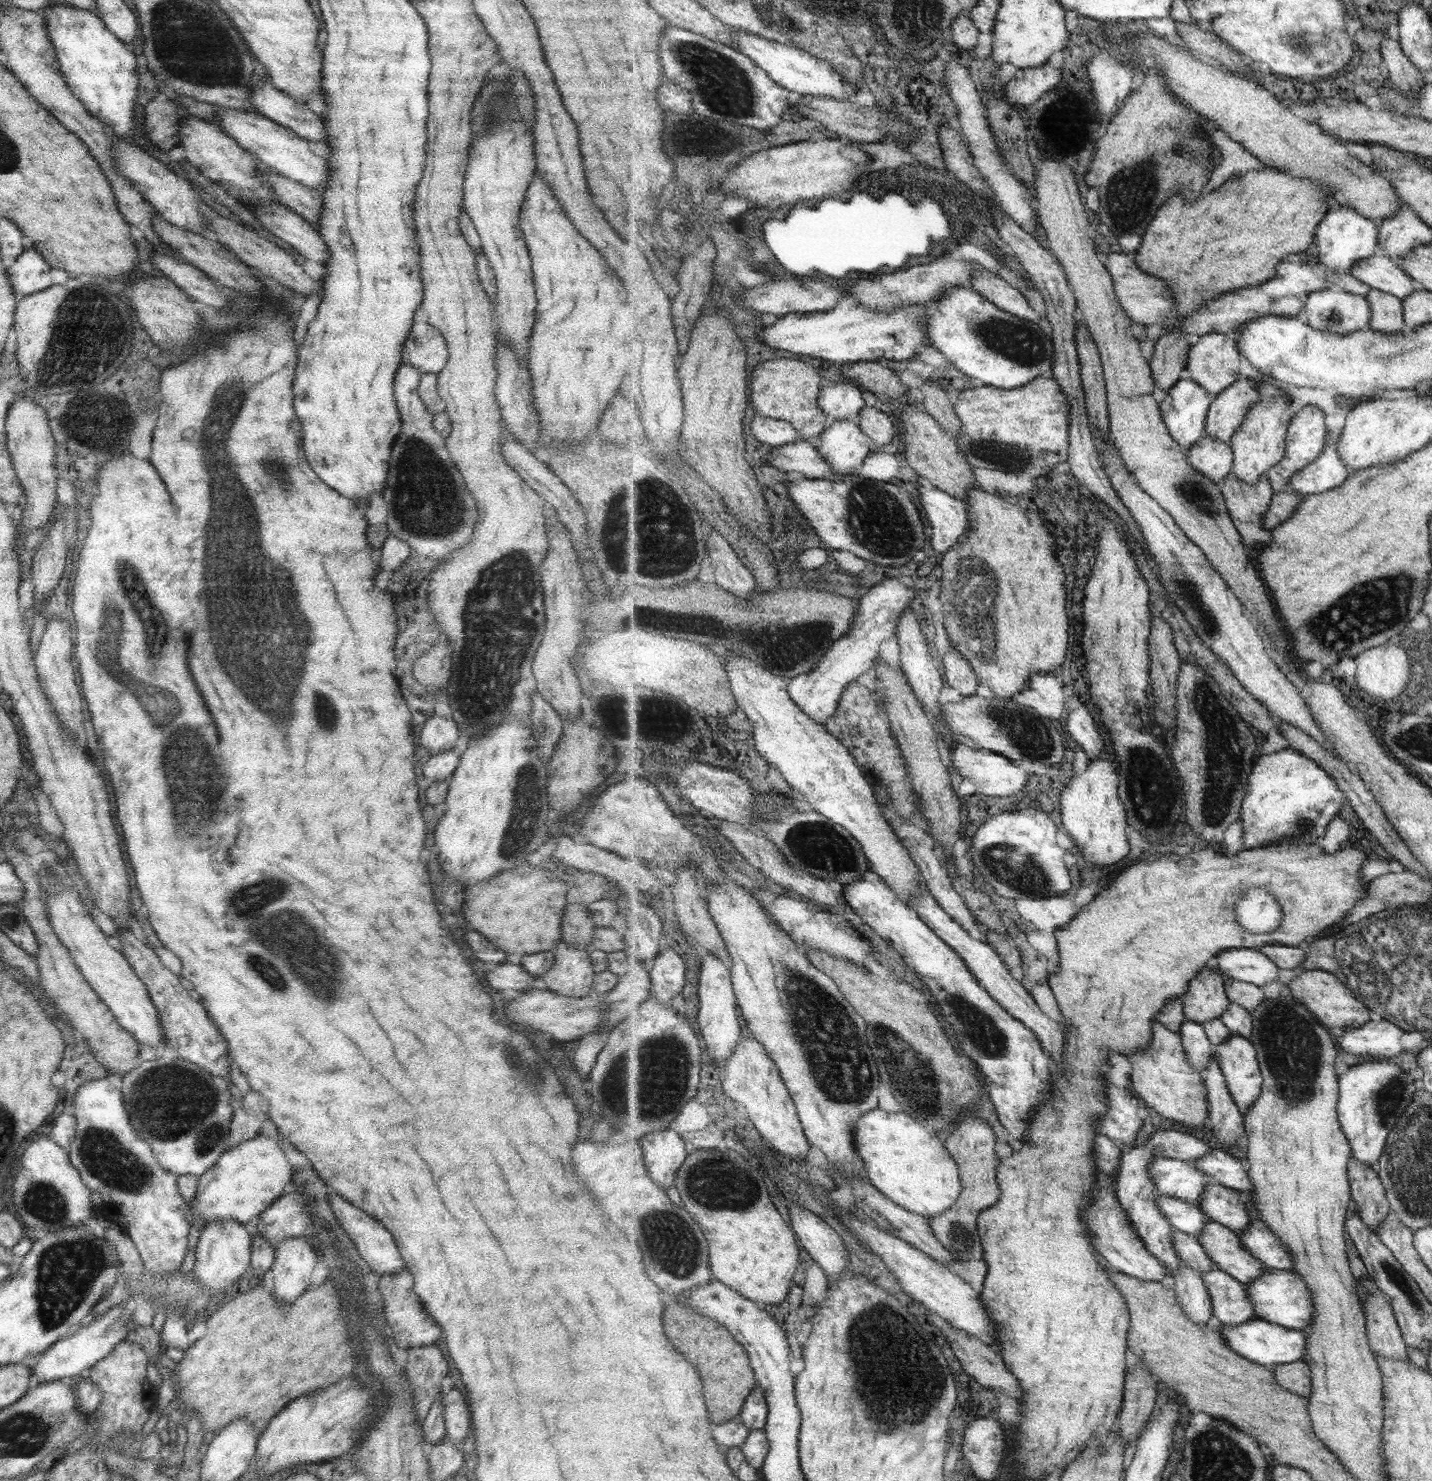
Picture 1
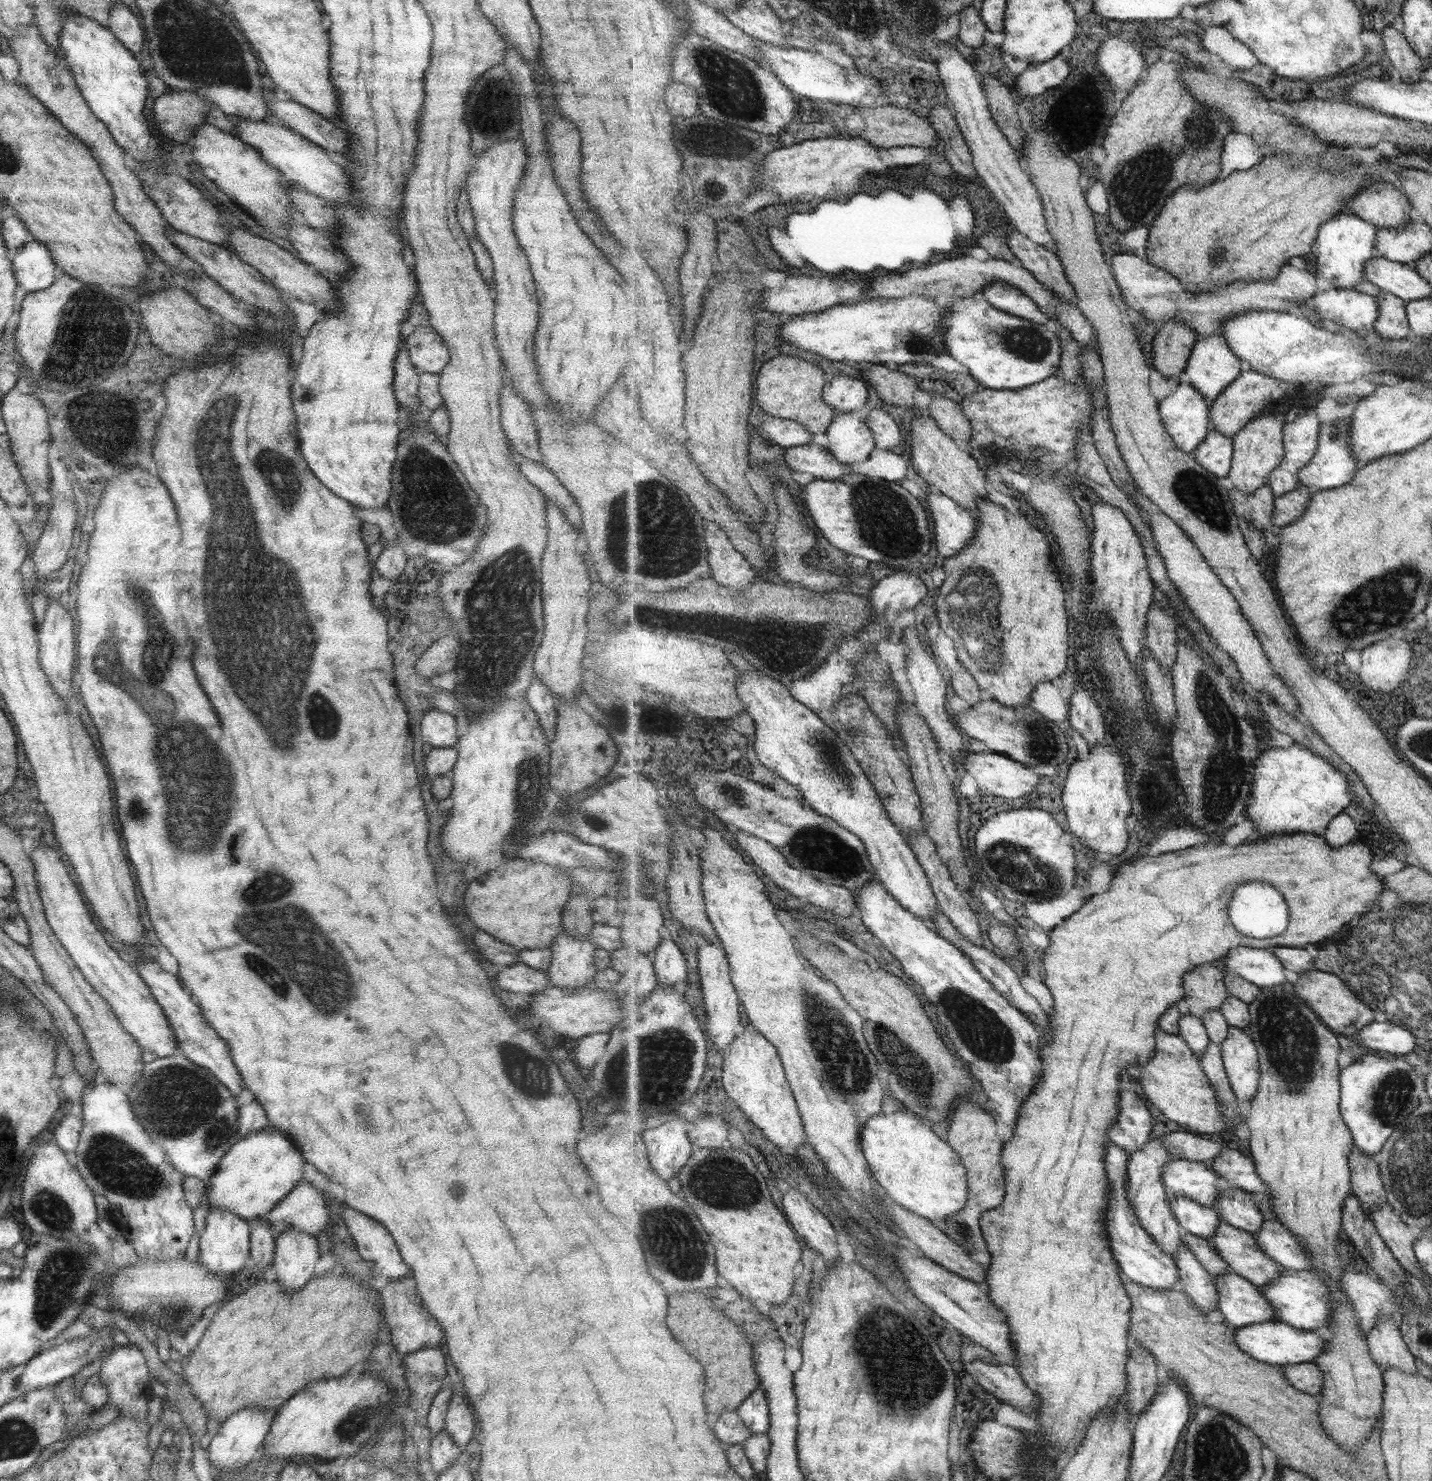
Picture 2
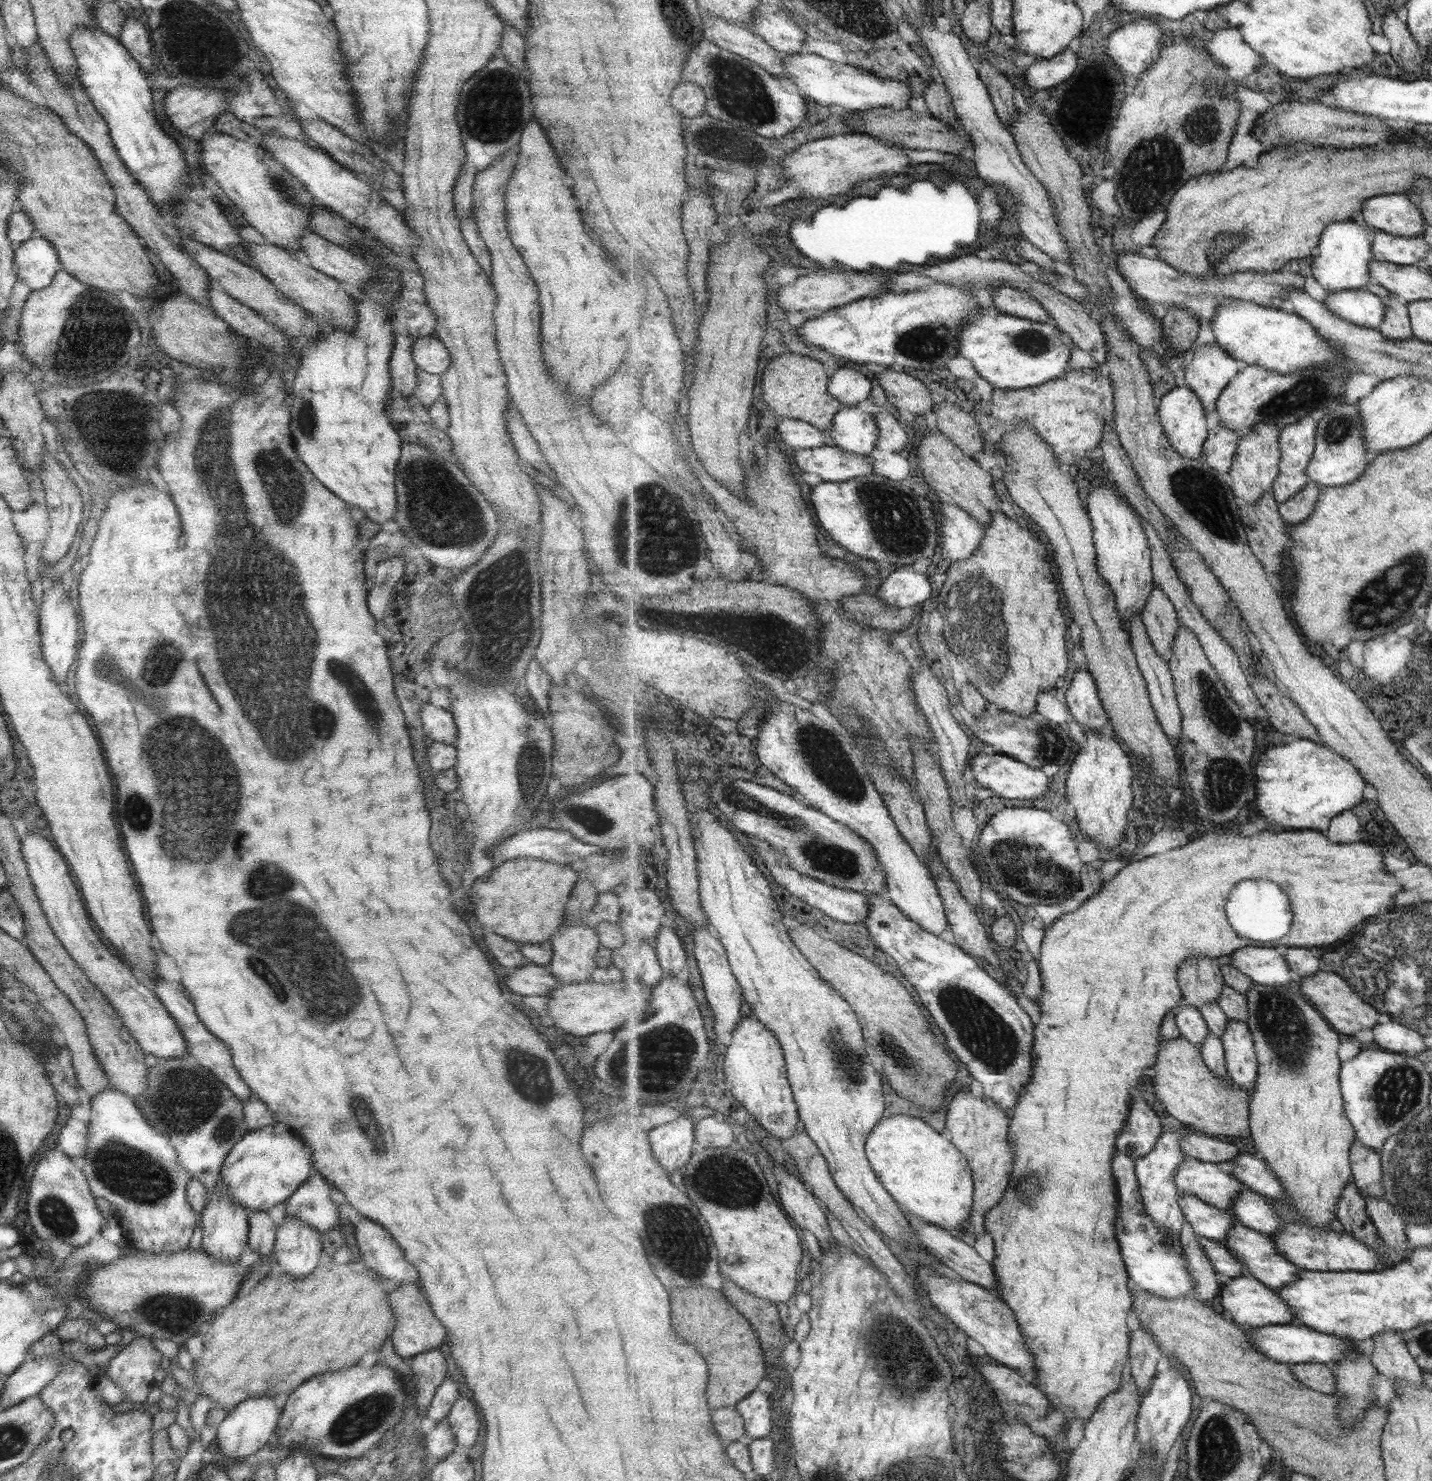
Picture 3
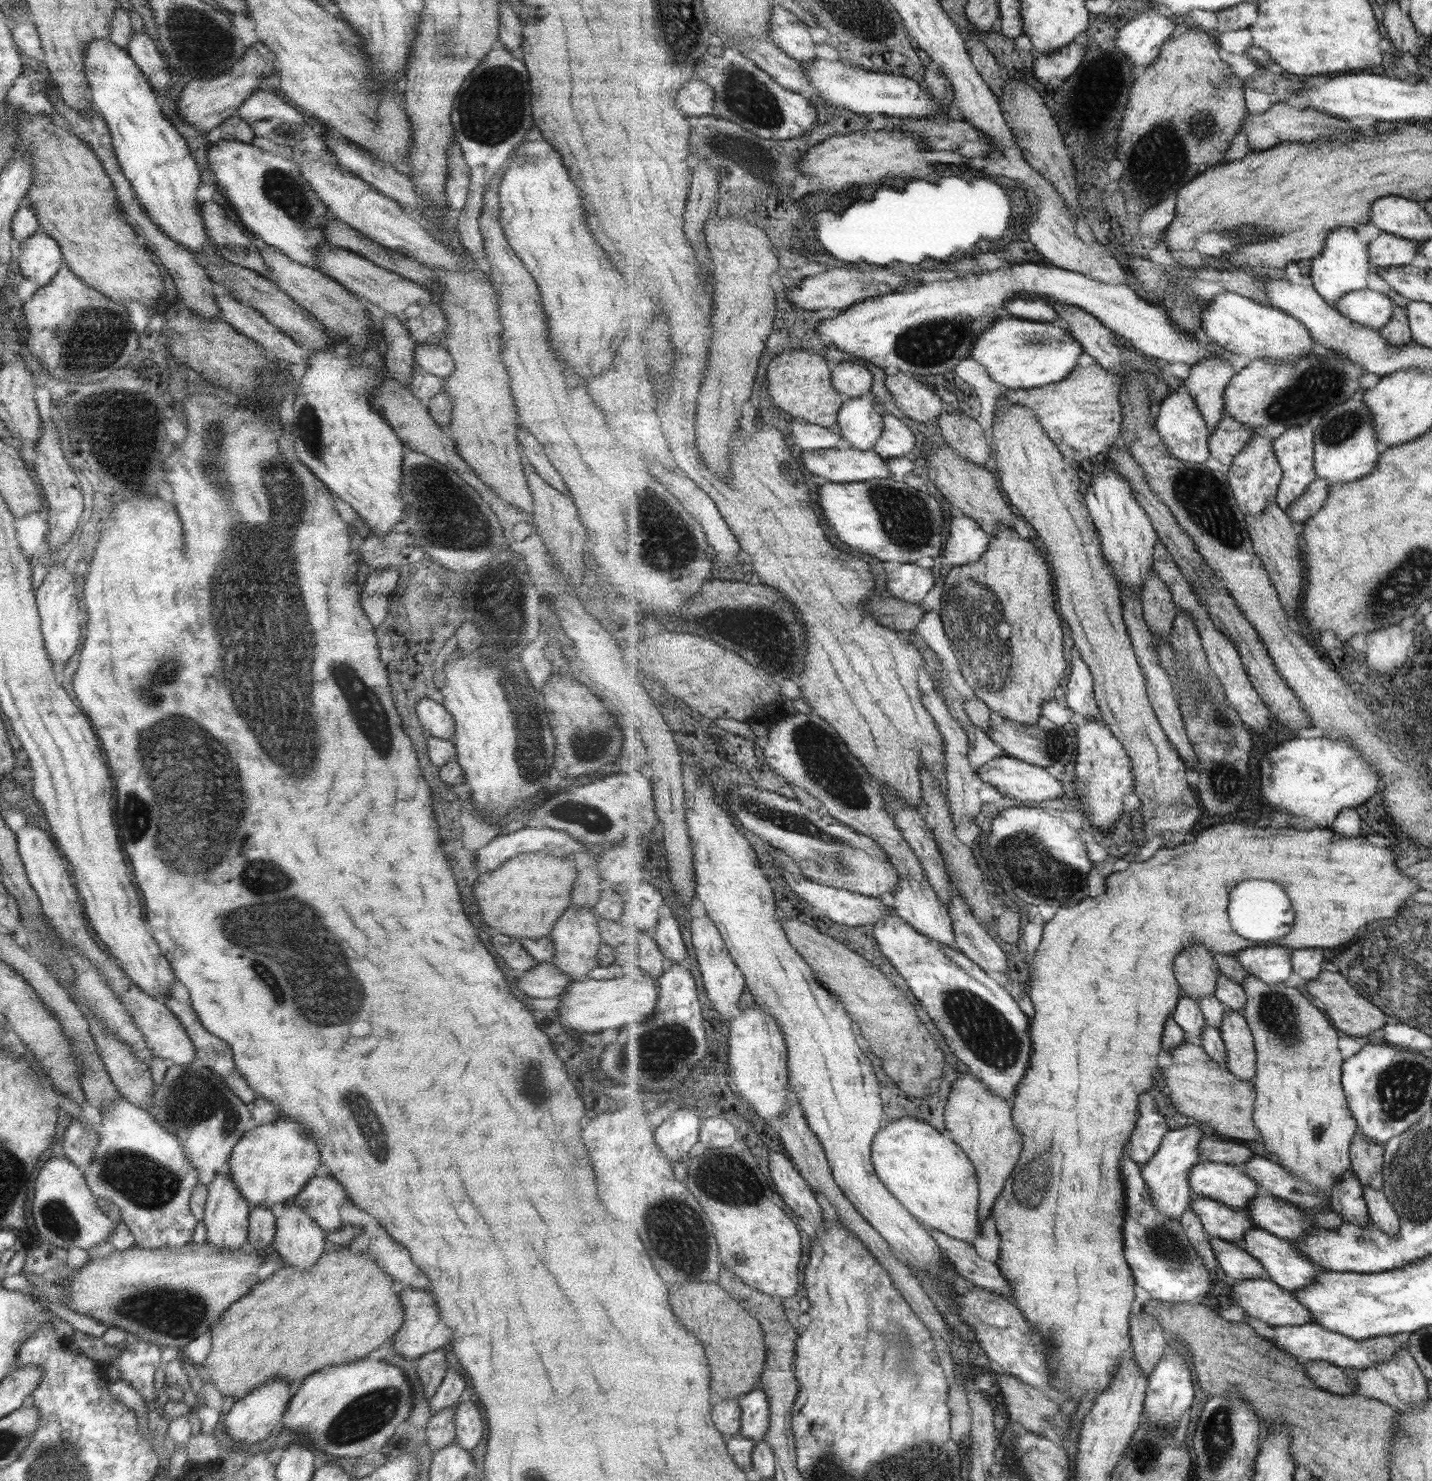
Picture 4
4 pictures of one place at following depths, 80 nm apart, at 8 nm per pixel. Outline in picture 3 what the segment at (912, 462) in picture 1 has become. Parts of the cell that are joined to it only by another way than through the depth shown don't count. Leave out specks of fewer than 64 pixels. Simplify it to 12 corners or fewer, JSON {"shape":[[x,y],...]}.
{"shape":[[944,432],[921,433],[917,464],[937,492],[985,526],[993,476]]}

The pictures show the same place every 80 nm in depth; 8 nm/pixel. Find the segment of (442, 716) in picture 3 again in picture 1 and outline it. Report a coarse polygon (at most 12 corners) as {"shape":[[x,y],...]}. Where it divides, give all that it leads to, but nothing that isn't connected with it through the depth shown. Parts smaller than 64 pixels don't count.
{"shape":[[430,716],[419,742],[430,756],[452,748],[459,729],[452,719]]}

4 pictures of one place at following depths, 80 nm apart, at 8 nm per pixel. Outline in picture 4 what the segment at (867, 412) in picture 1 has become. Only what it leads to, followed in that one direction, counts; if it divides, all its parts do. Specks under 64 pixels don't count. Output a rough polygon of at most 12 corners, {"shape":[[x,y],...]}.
{"shape":[[884,414],[884,431],[875,452],[905,456],[917,446],[913,430]]}

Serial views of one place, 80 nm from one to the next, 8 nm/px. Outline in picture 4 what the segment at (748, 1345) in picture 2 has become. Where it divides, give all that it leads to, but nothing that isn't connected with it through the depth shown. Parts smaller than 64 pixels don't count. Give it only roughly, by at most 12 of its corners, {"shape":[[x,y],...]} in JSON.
{"shape":[[719,1282],[675,1284],[715,1401],[759,1388],[764,1330]]}

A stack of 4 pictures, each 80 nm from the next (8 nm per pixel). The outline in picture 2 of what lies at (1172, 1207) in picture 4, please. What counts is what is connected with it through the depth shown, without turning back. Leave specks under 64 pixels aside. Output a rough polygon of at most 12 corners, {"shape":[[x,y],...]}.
{"shape":[[1162,1138],[1130,1155],[1127,1198],[1163,1252],[1175,1256],[1184,1230],[1162,1170]]}

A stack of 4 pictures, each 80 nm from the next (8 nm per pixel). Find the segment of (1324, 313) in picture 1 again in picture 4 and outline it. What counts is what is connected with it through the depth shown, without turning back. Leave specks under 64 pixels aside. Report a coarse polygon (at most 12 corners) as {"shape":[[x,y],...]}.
{"shape":[[1359,290],[1334,304],[1347,318],[1380,330],[1393,316],[1387,294]]}

